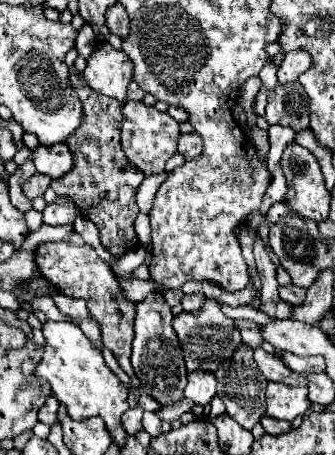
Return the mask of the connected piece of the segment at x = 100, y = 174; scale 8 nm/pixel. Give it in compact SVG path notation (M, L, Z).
M78 73L70 75L70 81L82 101L84 115L78 131L74 131L74 135L70 135L66 141L74 157L74 167L60 179L54 179L50 187L56 191L56 195L70 197L78 205L80 213L98 225L102 247L108 249L114 257L120 257L126 251L138 247L138 237L134 231L134 219L138 215L136 191L144 181L142 171L138 171L138 167L134 167L134 163L124 157L120 145L124 103L118 103L106 95L98 95L98 91L94 91Z

